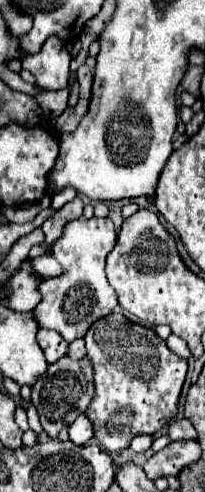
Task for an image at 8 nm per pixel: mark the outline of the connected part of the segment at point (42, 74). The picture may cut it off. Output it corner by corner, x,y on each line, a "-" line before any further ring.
49,37
39,53
31,55
23,51
21,57
23,69
31,71
37,85
47,91
67,87
69,63
71,63
71,55
59,37

